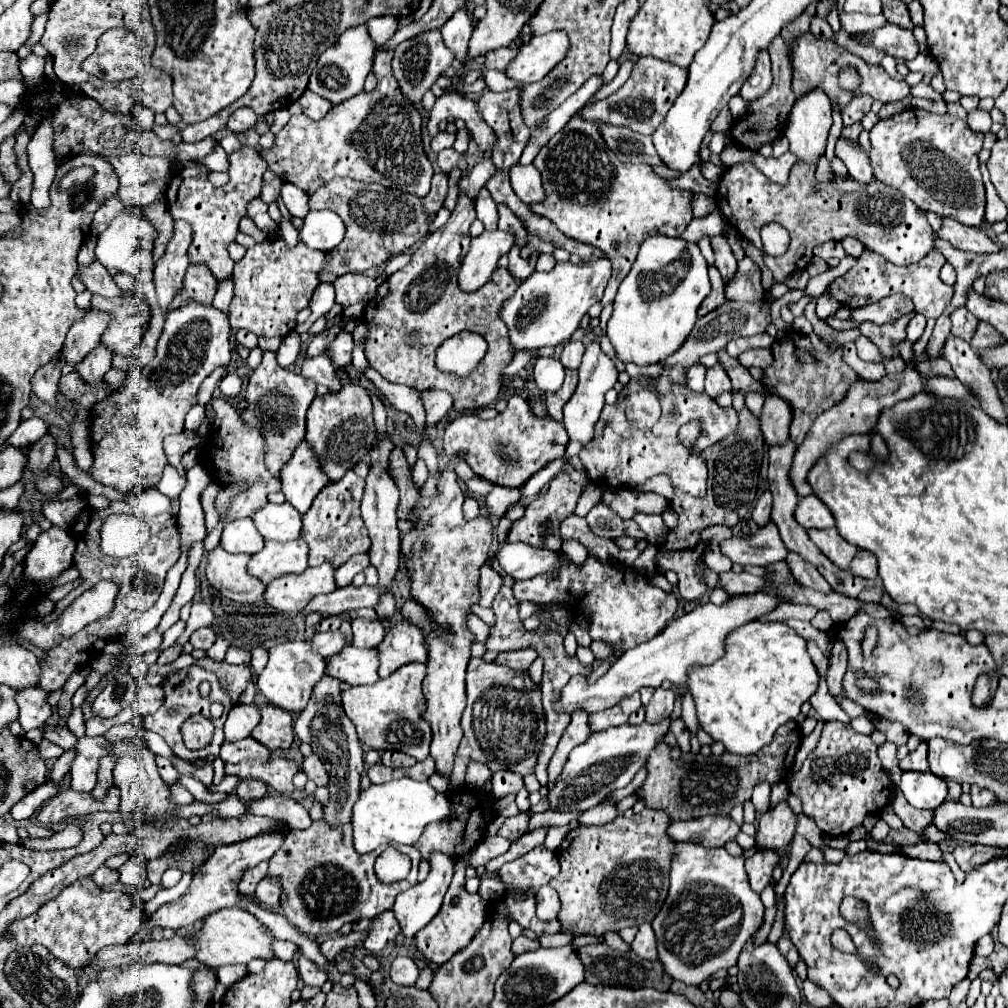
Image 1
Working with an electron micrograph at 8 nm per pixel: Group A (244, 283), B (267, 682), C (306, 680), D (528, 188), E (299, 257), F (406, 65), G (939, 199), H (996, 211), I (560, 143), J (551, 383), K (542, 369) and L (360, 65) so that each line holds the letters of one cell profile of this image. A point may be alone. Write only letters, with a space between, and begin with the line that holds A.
A E
B C
D
F
G
H
I
J K
L

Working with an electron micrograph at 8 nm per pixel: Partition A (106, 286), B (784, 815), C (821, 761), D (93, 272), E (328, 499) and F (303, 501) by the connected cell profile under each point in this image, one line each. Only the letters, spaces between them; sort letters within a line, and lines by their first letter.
A D
B
C
E
F

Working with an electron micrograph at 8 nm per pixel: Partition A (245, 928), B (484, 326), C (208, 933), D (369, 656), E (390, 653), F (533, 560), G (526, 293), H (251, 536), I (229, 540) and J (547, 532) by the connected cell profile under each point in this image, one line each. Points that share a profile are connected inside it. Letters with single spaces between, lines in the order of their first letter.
A C
B
D
E
F
G
H I
J

